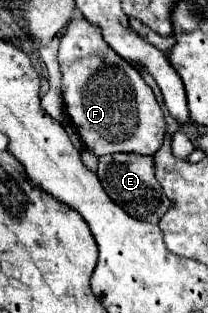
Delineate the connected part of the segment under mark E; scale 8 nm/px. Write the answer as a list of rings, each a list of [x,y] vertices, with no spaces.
[[[113,153],[99,157],[99,169],[97,177],[107,191],[107,195],[131,217],[139,221],[159,223],[159,219],[169,209],[169,199],[165,197],[159,181],[153,173],[153,157],[135,157],[135,153]]]

